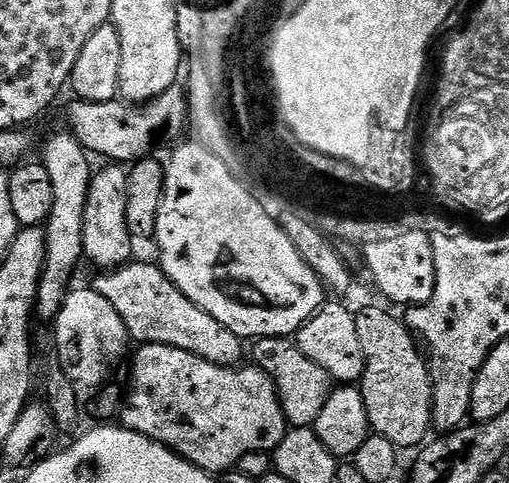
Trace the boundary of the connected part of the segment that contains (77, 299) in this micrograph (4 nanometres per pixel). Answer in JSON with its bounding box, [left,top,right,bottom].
[55,287,131,396]

